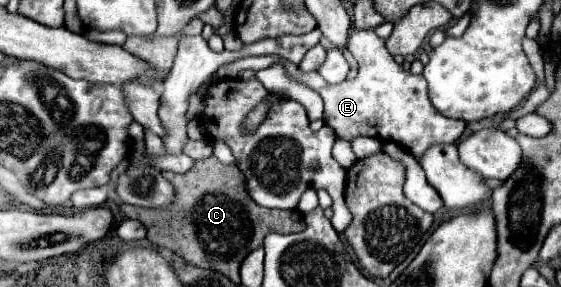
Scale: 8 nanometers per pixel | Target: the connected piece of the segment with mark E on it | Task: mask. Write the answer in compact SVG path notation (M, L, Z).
M353 32L349 38L349 50L359 62L359 74L355 80L345 80L337 86L327 84L325 80L319 80L319 72L301 72L295 64L287 62L281 56L251 56L251 58L241 58L229 64L223 64L217 70L217 76L223 78L235 78L241 70L251 68L251 70L261 70L271 66L273 62L283 62L285 70L299 82L307 84L325 102L325 124L335 130L335 136L341 140L355 140L359 136L369 136L369 138L379 138L381 142L395 142L397 146L403 146L409 154L415 158L421 158L427 148L433 144L455 144L463 130L465 122L463 120L451 120L447 116L441 116L433 104L429 102L427 96L427 80L423 74L411 74L403 72L403 66L393 60L389 50L385 48L383 40L371 32Z

